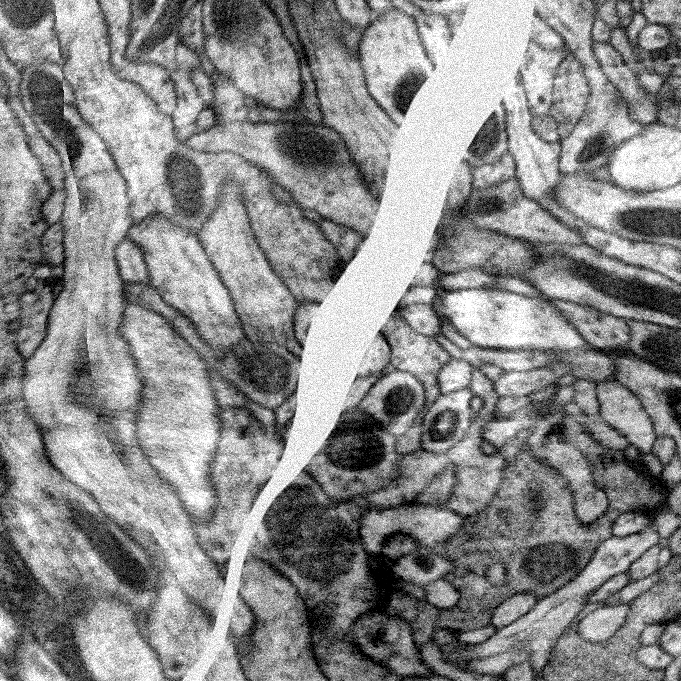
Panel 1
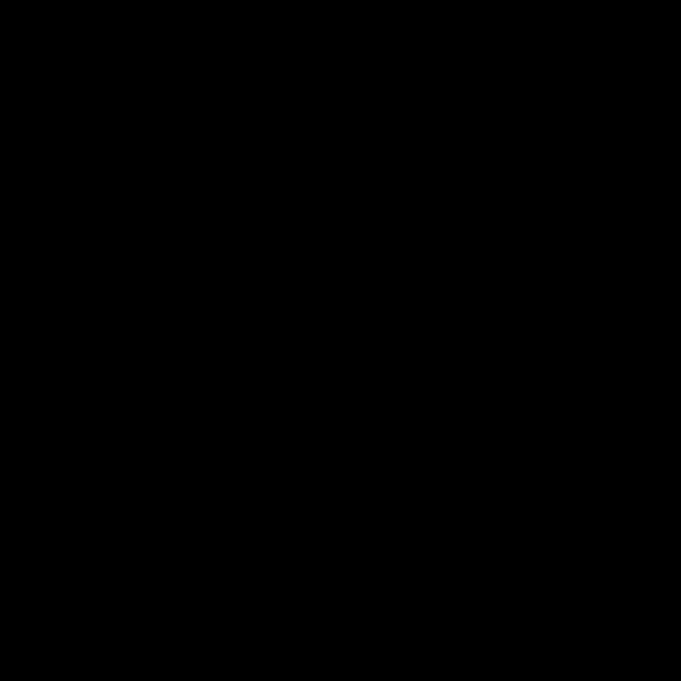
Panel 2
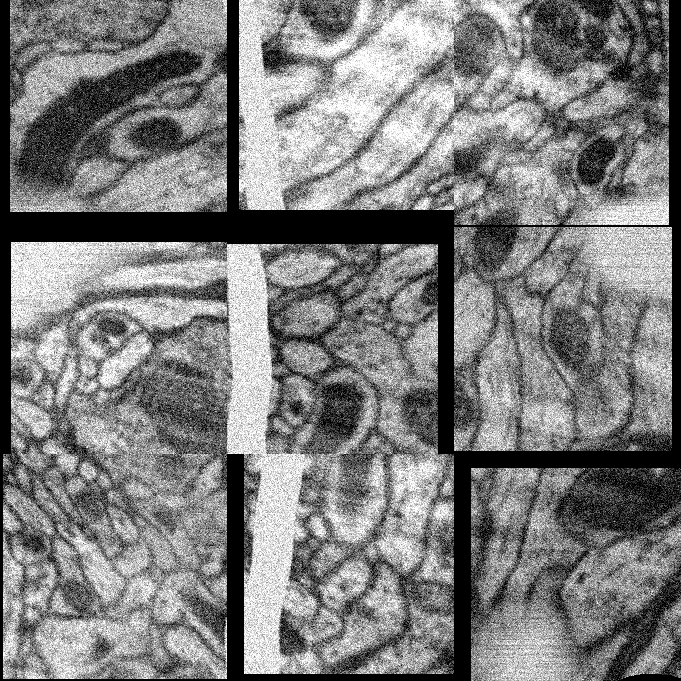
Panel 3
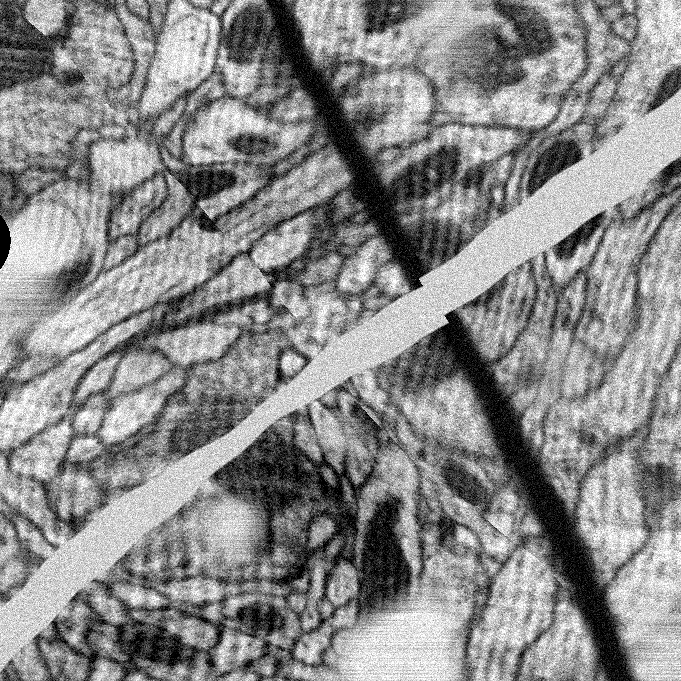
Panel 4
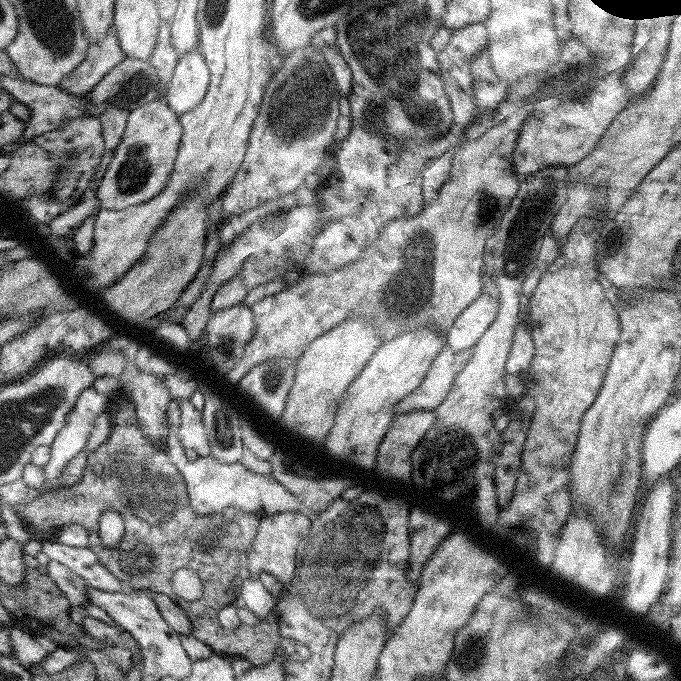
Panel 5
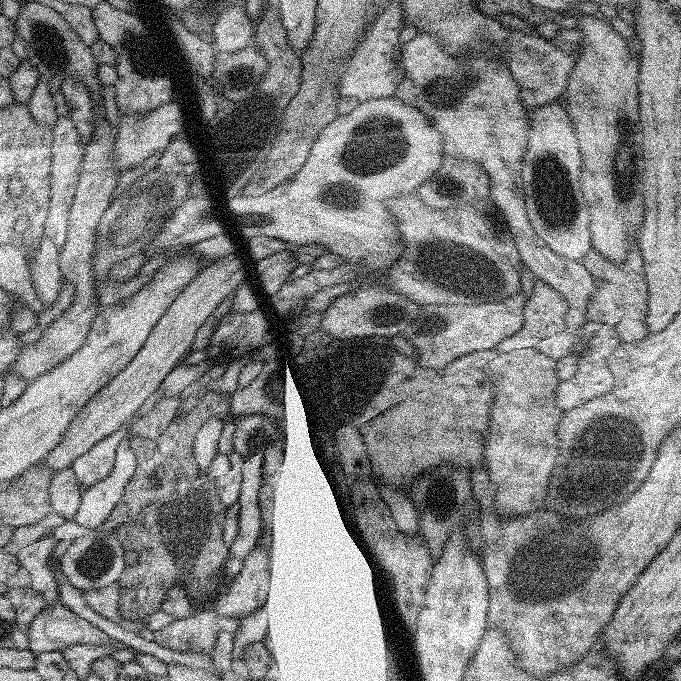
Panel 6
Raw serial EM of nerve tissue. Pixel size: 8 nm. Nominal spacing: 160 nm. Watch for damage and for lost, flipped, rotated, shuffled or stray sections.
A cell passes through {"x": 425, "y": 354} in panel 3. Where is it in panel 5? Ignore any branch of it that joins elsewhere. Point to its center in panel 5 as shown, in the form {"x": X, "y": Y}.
{"x": 329, "y": 365}

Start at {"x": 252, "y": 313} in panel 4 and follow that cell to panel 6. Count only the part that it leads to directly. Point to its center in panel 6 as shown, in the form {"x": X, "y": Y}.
{"x": 97, "y": 464}

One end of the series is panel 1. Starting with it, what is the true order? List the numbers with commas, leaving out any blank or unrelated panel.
1, 5, 3, 4, 6

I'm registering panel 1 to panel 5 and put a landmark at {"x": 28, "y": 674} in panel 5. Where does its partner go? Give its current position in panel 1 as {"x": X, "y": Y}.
{"x": 663, "y": 664}

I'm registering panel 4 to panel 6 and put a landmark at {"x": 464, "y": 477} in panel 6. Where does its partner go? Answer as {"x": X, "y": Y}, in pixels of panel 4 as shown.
{"x": 494, "y": 488}

